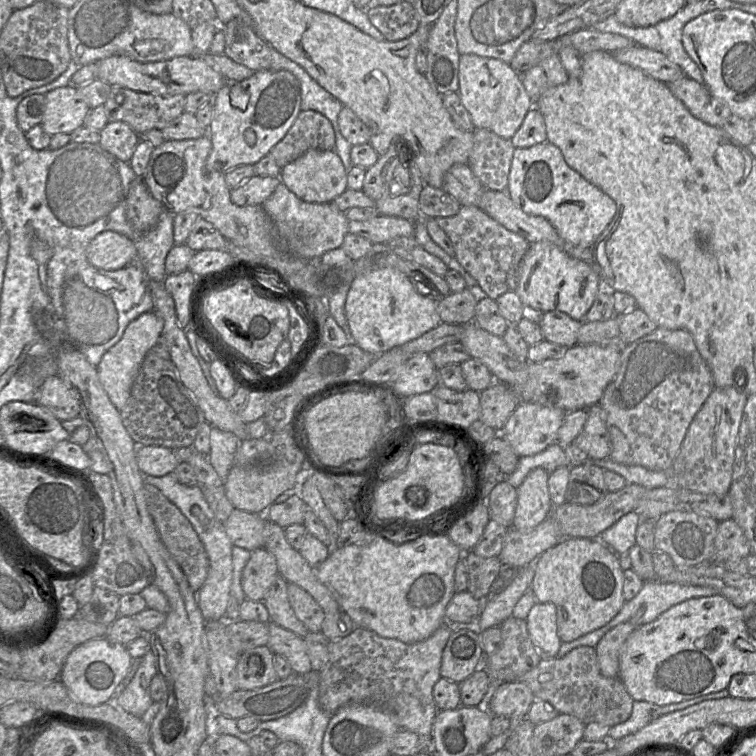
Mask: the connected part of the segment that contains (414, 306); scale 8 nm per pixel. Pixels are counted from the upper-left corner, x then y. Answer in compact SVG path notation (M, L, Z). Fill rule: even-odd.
M394 267L354 278L346 297L345 315L350 340L372 354L383 354L400 347L442 322L437 298L419 292L410 277Z

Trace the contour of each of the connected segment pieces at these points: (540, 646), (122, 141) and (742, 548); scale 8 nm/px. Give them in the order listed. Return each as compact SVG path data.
M536 601L525 621L530 639L542 657L557 656L562 641L557 630L556 606Z
M109 121L99 135L99 145L123 162L130 161L139 142L139 135L121 121Z
M733 518L720 521L715 538L714 562L738 561L750 553L748 540Z

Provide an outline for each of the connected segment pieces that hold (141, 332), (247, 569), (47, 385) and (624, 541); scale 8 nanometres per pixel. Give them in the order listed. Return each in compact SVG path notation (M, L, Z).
M154 310L141 314L127 325L120 340L104 353L96 366L101 385L112 404L119 411L124 407L130 396L134 379L145 354L154 346L158 337L162 334L163 326L163 320Z
M265 547L250 552L242 570L242 589L246 598L263 601L279 574L276 559Z
M58 375L50 376L43 382L36 393L36 401L31 403L43 406L59 421L69 420L80 414L78 394Z
M636 511L624 514L601 533L600 540L617 555L625 557L629 549L636 544L636 530L641 519Z

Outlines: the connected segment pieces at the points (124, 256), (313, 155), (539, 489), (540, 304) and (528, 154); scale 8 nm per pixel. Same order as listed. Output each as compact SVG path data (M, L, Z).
M114 231L97 234L86 248L88 262L99 269L113 271L137 261L135 243Z
M309 149L281 168L280 180L297 197L311 203L328 203L342 194L347 187L346 168L336 150Z
M535 468L516 488L517 504L512 527L532 530L550 516L554 505L548 488L549 474L544 468Z
M547 240L530 243L520 261L515 292L524 305L543 313L558 310L577 321L585 320L600 288L602 278L595 267L584 260L572 257L558 245Z
M549 140L515 148L507 193L524 211L546 218L568 243L592 247L616 212L613 199L565 161L561 150Z

